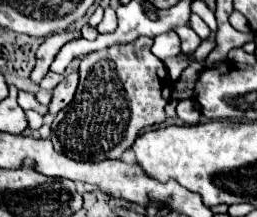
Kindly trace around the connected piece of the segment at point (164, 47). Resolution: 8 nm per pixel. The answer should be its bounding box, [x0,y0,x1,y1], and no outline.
[151,31,179,59]

